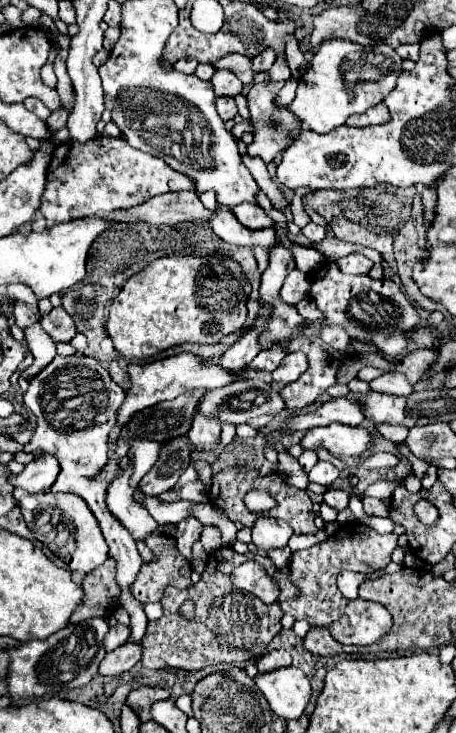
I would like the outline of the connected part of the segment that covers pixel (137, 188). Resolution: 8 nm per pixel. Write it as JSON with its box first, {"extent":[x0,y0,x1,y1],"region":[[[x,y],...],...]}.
{"extent":[40,135,194,223],"region":[[[98,135],[90,143],[62,143],[54,149],[48,169],[48,185],[42,197],[40,213],[50,223],[66,223],[78,217],[110,215],[112,211],[130,209],[146,203],[150,197],[164,191],[194,189],[194,181],[166,167],[162,159],[132,149],[126,139]]]}

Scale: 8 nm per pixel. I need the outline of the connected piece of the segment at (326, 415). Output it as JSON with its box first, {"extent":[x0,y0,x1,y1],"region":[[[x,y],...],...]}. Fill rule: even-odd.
{"extent":[286,399,366,431],"region":[[[332,399],[324,403],[318,411],[308,413],[308,415],[294,415],[288,419],[286,429],[296,431],[296,429],[312,429],[320,425],[330,425],[330,423],[346,423],[352,427],[358,427],[366,421],[366,415],[362,415],[362,407],[354,403],[354,399]]]}

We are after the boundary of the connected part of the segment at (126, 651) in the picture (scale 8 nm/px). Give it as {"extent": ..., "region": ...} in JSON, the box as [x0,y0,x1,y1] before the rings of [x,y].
{"extent":[100,643,142,675],"region":[[[124,643],[116,651],[106,653],[104,661],[100,663],[100,675],[120,675],[130,671],[142,657],[142,643]]]}

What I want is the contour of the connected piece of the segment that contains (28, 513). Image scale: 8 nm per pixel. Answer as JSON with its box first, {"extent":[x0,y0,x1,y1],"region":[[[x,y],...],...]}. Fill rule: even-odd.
{"extent":[18,493,108,573],"region":[[[24,493],[18,499],[22,517],[32,531],[32,535],[56,553],[72,571],[90,573],[108,559],[108,543],[100,531],[100,523],[80,495],[74,493]]]}

